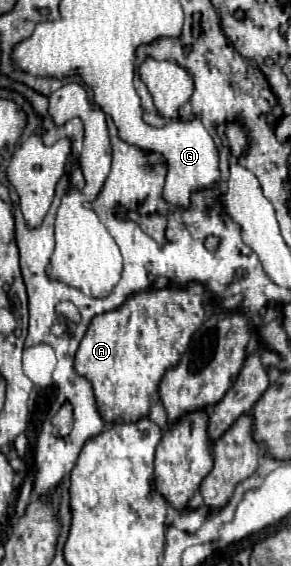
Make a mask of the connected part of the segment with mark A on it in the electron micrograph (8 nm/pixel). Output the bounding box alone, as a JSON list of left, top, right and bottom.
[74,283,206,423]

